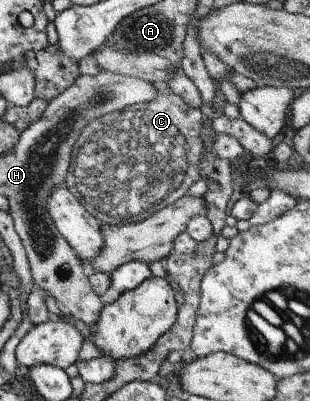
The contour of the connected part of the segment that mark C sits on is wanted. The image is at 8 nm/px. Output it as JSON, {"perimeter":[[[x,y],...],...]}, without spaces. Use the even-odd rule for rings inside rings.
{"perimeter":[[[152,82],[151,86],[155,86],[153,100],[90,120],[71,149],[63,185],[100,224],[119,226],[119,223],[139,222],[181,198],[199,178],[199,160],[203,152],[200,131],[206,110],[187,106],[171,92],[166,82]],[[99,156],[115,156],[115,160],[103,160],[103,166],[93,164]],[[133,184],[139,190],[139,208],[131,212],[127,210],[127,192]],[[83,198],[87,198],[91,206],[81,202]]]}

